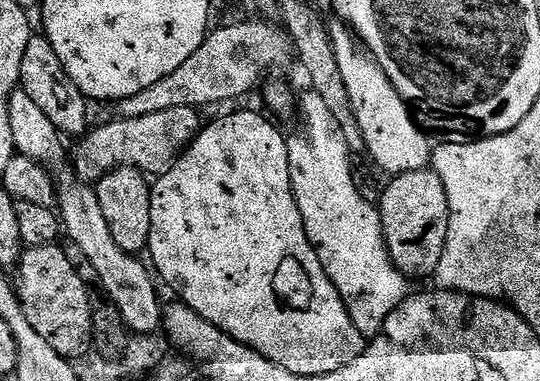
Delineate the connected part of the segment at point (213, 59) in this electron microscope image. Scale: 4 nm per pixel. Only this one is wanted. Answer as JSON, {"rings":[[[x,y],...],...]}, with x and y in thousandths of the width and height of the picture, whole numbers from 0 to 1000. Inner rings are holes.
{"rings":[[[502,58],[430,60],[424,71],[387,79],[378,113],[348,152],[344,171],[322,181],[315,202],[300,202],[278,234],[248,244],[248,255],[220,262],[219,294],[224,312],[278,307],[278,297],[335,281],[393,281],[398,270],[422,270],[428,260],[444,260],[467,236],[480,231],[498,205],[502,186],[543,163],[544,121],[539,102],[517,68],[502,71]]]}

